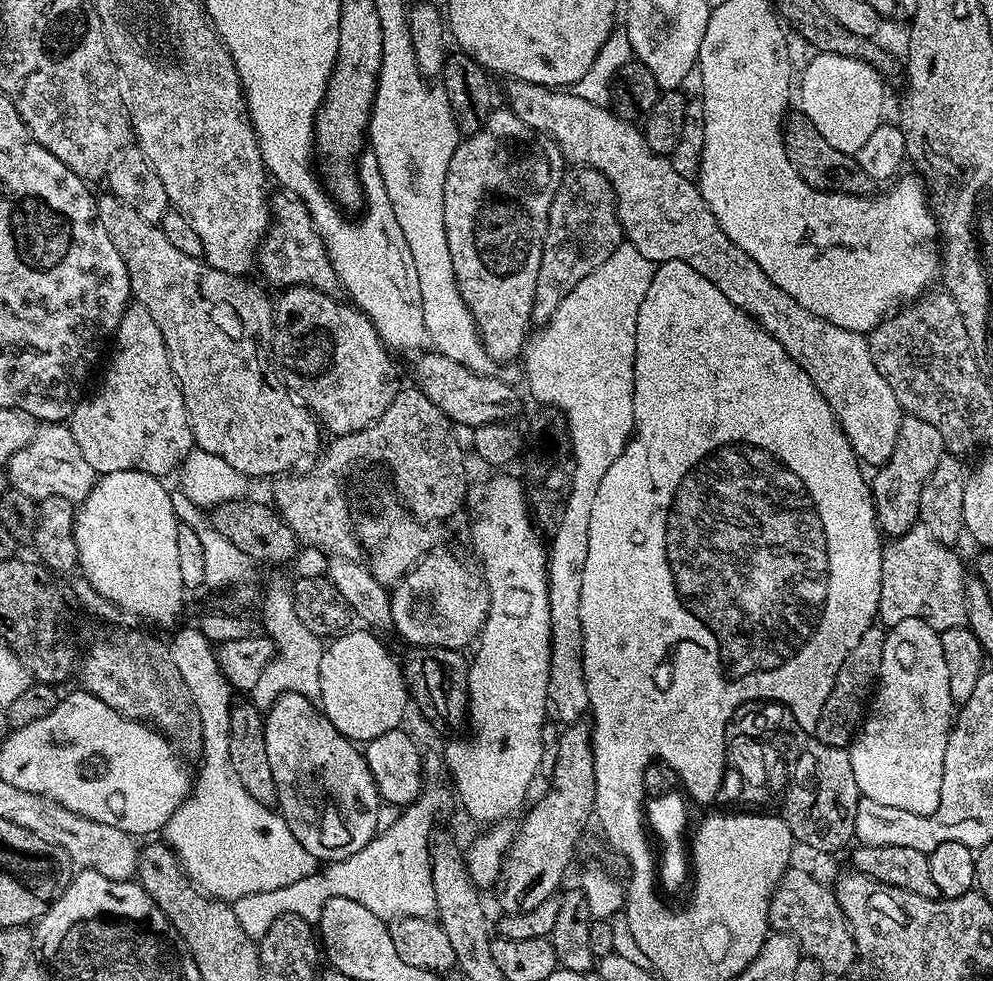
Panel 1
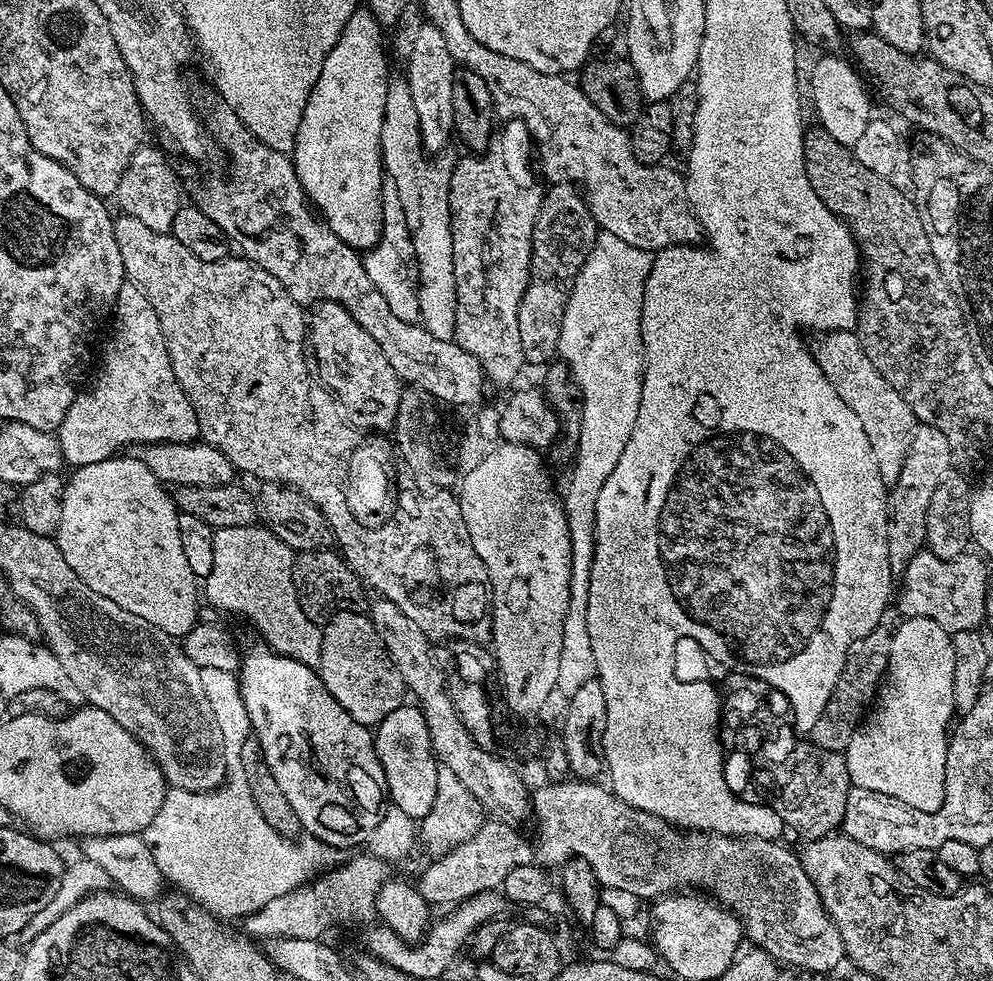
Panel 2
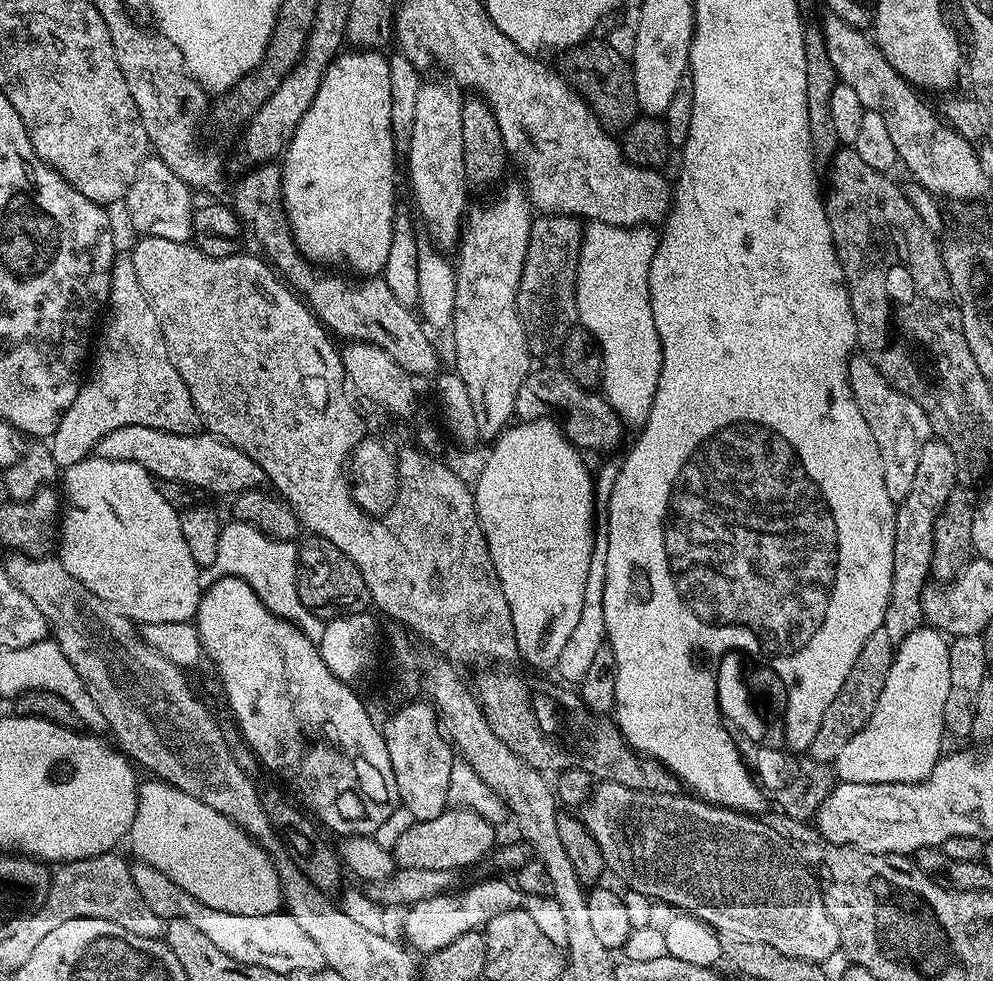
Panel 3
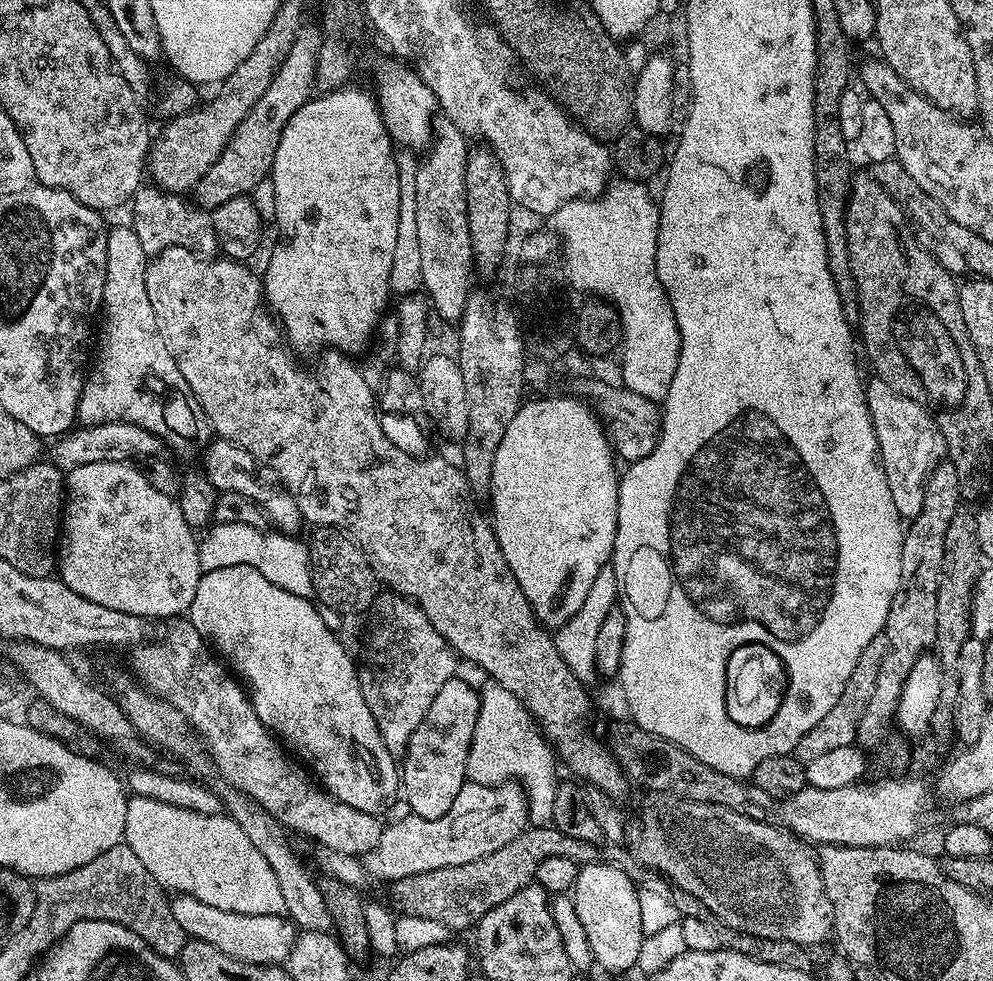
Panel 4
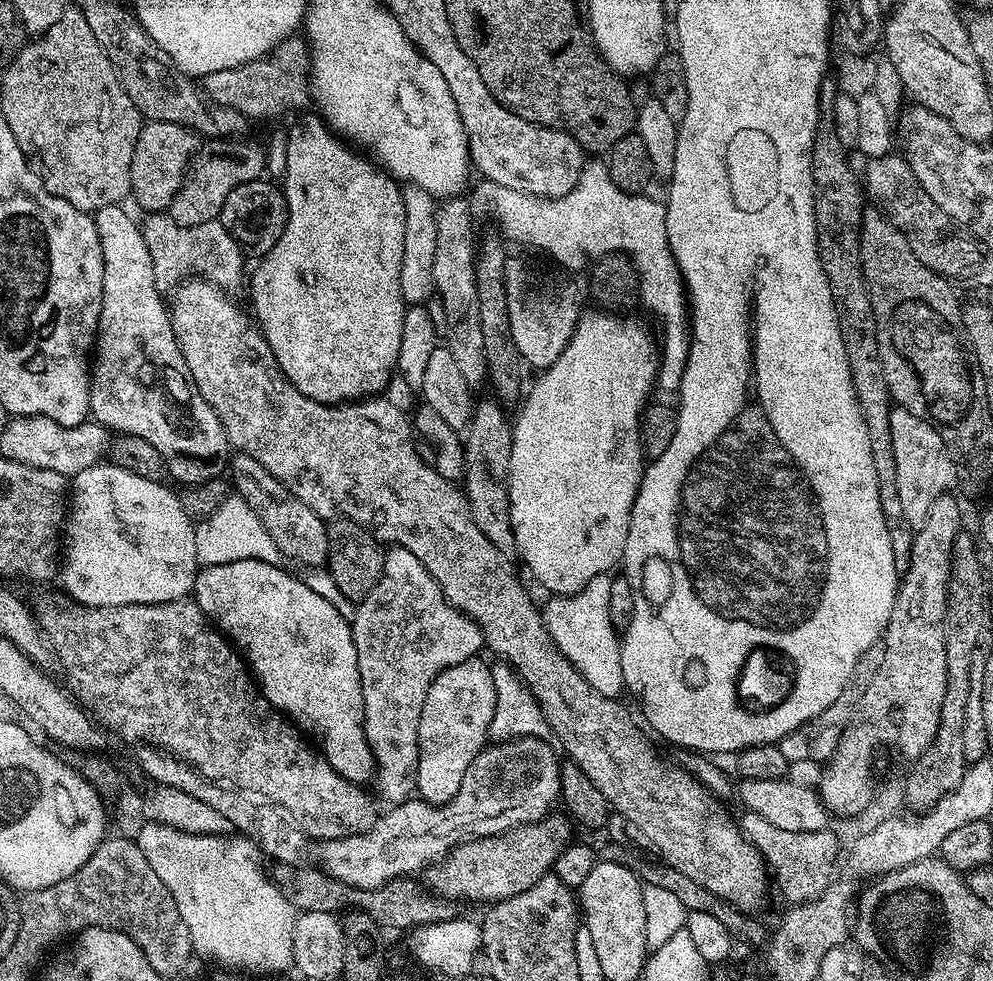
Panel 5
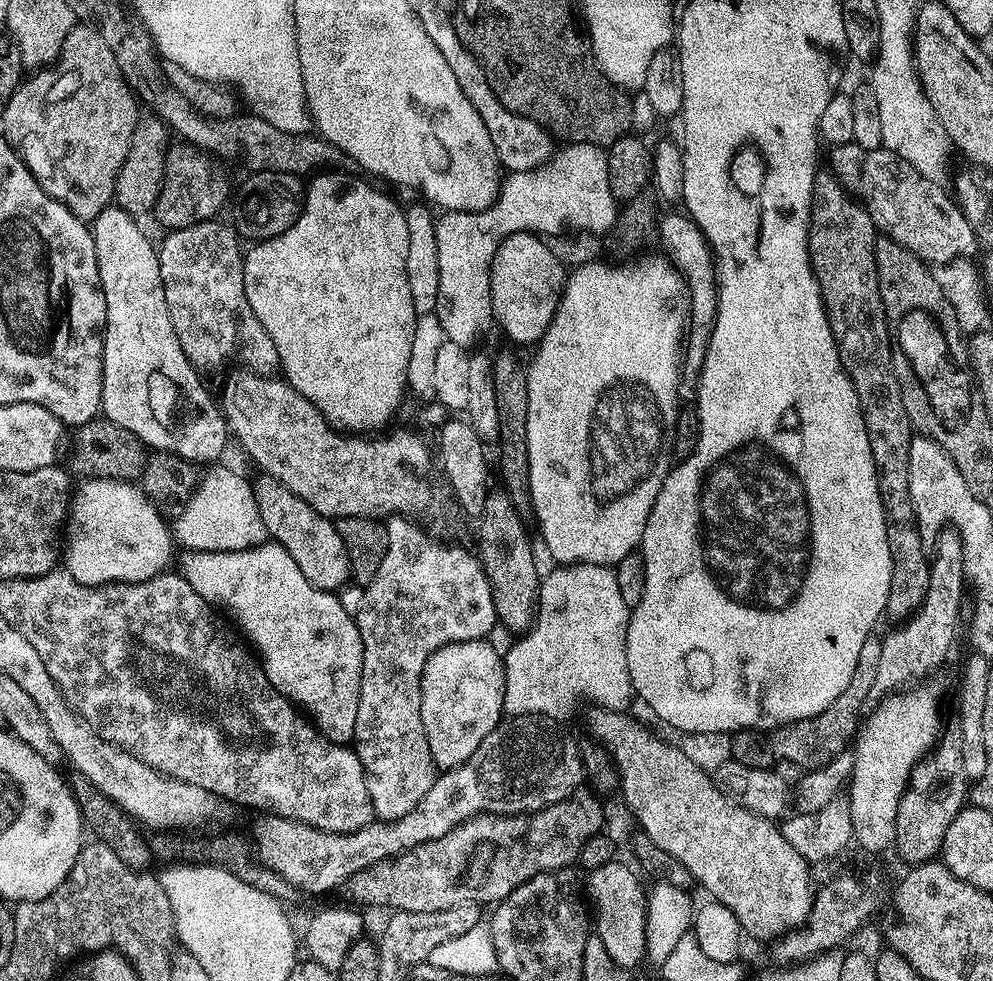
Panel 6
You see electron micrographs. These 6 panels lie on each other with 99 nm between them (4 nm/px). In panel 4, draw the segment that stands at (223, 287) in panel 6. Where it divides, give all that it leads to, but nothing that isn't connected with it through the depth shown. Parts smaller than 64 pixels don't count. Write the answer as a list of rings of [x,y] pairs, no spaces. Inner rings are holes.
[[[142,186],[132,197],[132,220],[130,227],[138,234],[138,242],[142,242],[142,250],[150,258],[167,248],[189,248],[205,258],[217,255],[218,241],[212,225],[212,217],[205,209],[195,203],[187,204],[183,195],[164,192],[155,186]]]

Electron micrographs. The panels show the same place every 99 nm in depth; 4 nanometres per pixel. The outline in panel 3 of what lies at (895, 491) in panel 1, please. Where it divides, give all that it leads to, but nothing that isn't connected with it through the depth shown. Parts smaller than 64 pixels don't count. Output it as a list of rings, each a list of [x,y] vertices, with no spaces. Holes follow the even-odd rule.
[[[938,438],[928,440],[926,446],[922,446],[922,458],[918,460],[918,474],[914,474],[914,490],[910,490],[910,494],[899,501],[896,509],[894,574],[884,615],[884,628],[893,642],[903,640],[915,628],[925,623],[922,598],[932,571],[934,522],[957,486],[954,450],[950,450],[950,446],[946,446],[946,442]]]

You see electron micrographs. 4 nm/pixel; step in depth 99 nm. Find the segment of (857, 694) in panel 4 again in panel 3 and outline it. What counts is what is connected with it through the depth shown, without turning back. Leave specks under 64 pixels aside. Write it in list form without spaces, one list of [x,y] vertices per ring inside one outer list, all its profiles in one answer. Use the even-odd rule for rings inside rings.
[[[879,628],[866,638],[866,646],[862,646],[862,654],[854,661],[854,670],[846,674],[844,689],[826,706],[826,714],[822,714],[822,722],[818,726],[818,734],[814,734],[810,754],[815,760],[834,762],[838,754],[842,754],[846,742],[858,734],[866,726],[870,714],[874,714],[874,706],[878,706],[878,698],[882,694],[882,686],[886,686],[886,674],[890,674],[894,642],[887,630]]]

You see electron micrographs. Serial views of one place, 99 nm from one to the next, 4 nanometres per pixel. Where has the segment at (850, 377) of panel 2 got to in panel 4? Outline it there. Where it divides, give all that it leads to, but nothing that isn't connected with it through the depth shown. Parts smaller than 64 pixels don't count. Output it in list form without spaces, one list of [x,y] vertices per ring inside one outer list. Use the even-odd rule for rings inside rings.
[[[879,378],[869,379],[866,384],[868,413],[874,426],[874,434],[880,447],[880,465],[884,468],[886,482],[890,486],[890,498],[898,506],[902,518],[917,516],[922,510],[922,498],[928,476],[946,456],[942,430],[934,418],[918,402],[898,394],[894,386]]]

